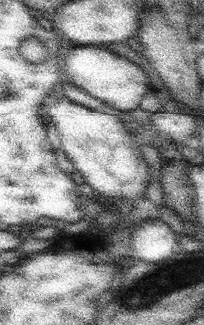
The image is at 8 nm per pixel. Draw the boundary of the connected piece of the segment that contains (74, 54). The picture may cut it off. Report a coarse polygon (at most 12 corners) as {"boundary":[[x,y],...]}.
{"boundary":[[73,46],[61,73],[122,112],[154,91],[148,74],[103,47]]}

